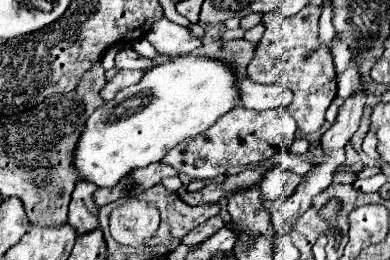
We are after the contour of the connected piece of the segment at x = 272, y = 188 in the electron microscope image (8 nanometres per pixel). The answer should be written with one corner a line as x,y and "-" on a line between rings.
274,165
270,171
264,173
262,183
260,183
260,191
262,191
262,199
266,201
276,201
276,199
284,199
290,197
292,191
298,187
298,183
302,181
300,175
284,169
282,165

